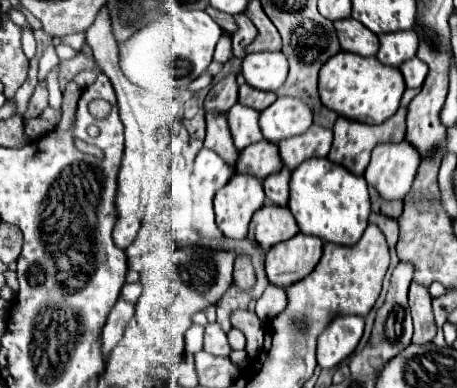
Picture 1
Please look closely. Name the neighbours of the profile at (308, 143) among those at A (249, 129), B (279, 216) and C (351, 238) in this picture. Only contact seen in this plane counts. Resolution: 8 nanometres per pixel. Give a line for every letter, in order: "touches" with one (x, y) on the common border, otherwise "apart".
A: apart
B: apart
C: touches (308, 159)

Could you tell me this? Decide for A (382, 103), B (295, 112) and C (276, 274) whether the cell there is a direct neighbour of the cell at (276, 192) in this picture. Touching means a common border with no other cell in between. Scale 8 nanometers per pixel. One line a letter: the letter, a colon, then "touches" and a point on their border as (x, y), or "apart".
A: apart
B: apart
C: apart

